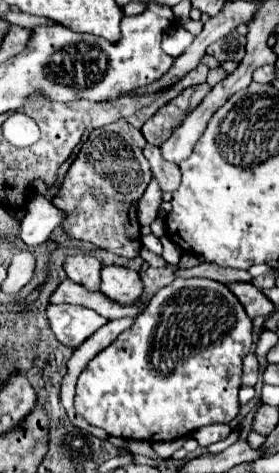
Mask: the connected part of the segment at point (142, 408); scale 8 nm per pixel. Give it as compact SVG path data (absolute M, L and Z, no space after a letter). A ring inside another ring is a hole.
M175 279L171 285L165 285L163 289L159 289L155 293L155 297L147 303L145 311L139 317L135 317L135 323L127 331L123 331L107 349L97 353L87 363L87 367L81 371L79 381L77 381L75 411L87 423L105 429L109 435L131 437L131 439L141 439L141 441L167 441L167 439L151 439L151 437L157 435L157 433L183 437L187 433L195 433L195 429L205 427L205 425L229 423L239 413L237 393L239 393L239 387L241 387L241 383L239 383L239 379L241 379L241 363L243 363L243 357L249 353L251 343L253 343L251 341L251 319L243 311L243 305L239 303L239 299L235 299L235 295L231 295L231 289L227 285L223 285L219 281L213 281L213 279Z

